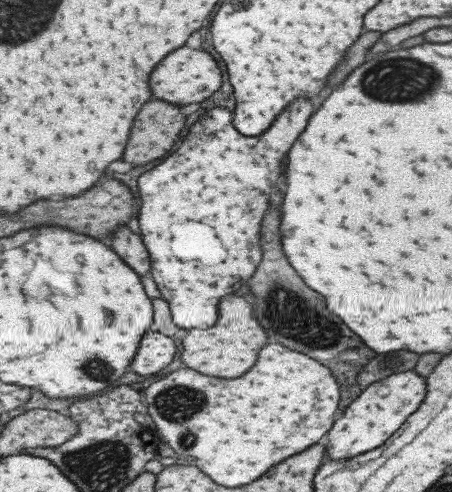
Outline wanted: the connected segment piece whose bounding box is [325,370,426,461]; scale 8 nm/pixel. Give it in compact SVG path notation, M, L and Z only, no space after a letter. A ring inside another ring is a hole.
M415 370L391 374L368 384L360 396L351 402L349 410L345 410L327 430L325 446L329 446L329 460L348 461L381 446L421 404L425 397L425 385L424 379L415 374Z

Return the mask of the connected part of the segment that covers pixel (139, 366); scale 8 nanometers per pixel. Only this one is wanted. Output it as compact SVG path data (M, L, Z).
M150 330L141 342L141 348L133 360L131 370L147 378L167 368L179 352L173 339L174 337L169 335Z

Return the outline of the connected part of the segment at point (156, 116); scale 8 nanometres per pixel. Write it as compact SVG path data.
M149 102L133 126L133 138L125 154L127 162L147 164L165 156L181 132L185 130L187 114L183 108L169 102Z

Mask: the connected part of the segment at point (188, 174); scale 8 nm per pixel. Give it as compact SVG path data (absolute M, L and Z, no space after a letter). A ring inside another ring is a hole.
M297 100L297 104L293 104L281 114L281 118L277 118L273 130L269 130L269 134L263 134L261 138L243 136L233 126L233 114L229 110L217 108L213 110L213 114L207 112L207 118L195 124L183 146L173 156L169 156L155 170L149 170L145 176L139 178L139 190L143 198L139 220L143 240L153 260L153 278L161 298L167 300L173 310L174 322L188 332L215 326L219 320L219 302L227 294L235 292L233 286L237 282L247 284L247 280L251 280L257 272L263 260L263 218L271 206L271 196L279 192L275 178L279 182L285 172L287 154L305 130L307 118L311 114L311 104L305 100Z

